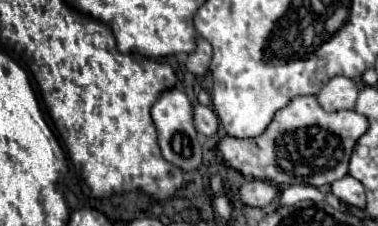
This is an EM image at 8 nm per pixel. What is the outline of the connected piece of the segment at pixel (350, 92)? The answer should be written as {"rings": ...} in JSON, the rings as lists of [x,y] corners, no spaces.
{"rings":[[[335,77],[323,91],[319,91],[317,101],[325,111],[341,111],[341,109],[355,109],[357,103],[357,83],[347,77]]]}

